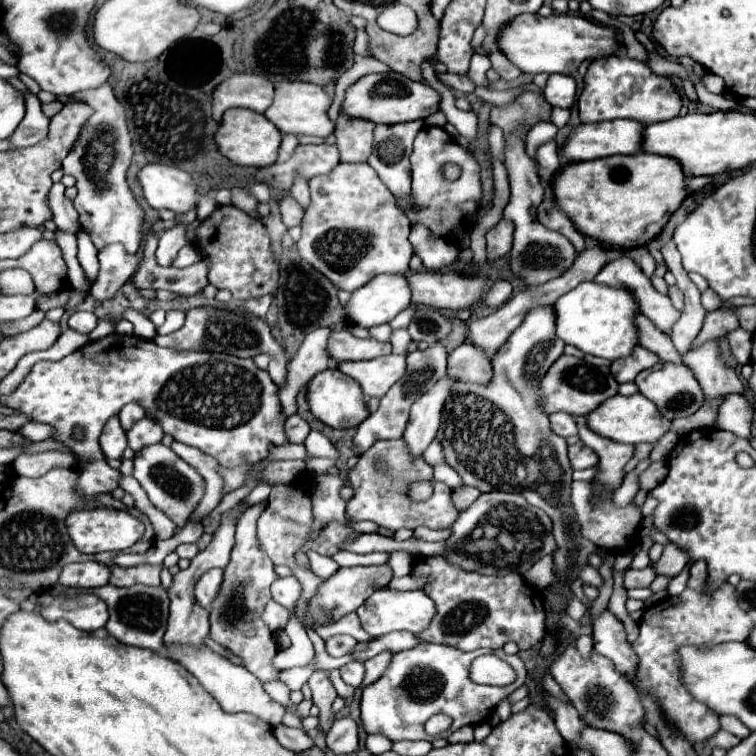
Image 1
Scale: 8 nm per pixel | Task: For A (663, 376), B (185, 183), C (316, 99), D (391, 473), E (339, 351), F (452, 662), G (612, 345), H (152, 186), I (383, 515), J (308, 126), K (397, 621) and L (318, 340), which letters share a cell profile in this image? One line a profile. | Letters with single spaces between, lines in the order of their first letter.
A
B H
C J
D I
E
F
G
K
L

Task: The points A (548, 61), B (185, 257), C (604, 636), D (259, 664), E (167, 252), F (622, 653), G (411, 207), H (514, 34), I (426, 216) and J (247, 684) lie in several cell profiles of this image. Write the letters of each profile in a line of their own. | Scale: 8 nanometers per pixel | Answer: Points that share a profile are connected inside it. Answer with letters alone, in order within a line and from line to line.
A H
B
C F
D
E
G I
J

